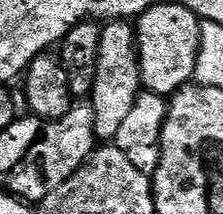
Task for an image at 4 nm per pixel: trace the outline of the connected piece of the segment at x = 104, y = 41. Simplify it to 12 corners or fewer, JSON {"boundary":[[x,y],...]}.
{"boundary":[[102,26],[90,103],[94,134],[113,141],[141,93],[136,32]]}

